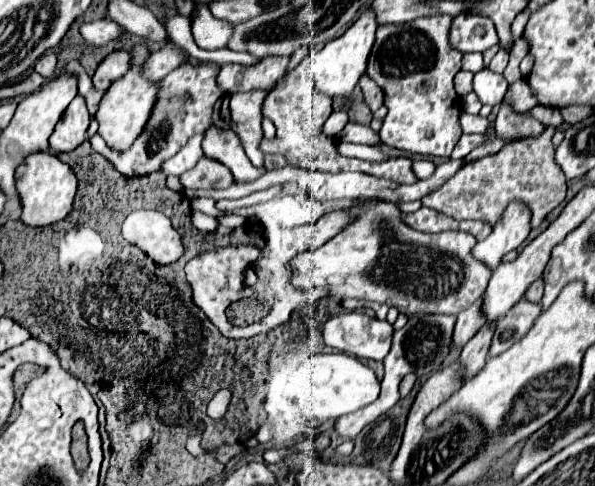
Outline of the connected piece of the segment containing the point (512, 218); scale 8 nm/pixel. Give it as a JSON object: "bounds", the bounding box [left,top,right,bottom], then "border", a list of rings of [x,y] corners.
{"bounds":[473,204,529,270],"border":[[[509,204],[493,232],[483,242],[477,242],[473,246],[473,256],[495,270],[501,264],[503,256],[519,248],[529,236],[529,218],[529,210],[523,204]]]}

